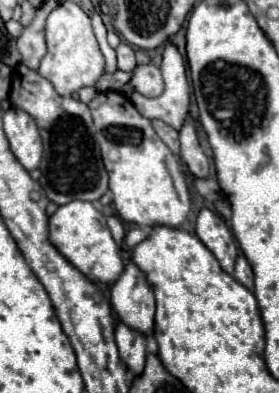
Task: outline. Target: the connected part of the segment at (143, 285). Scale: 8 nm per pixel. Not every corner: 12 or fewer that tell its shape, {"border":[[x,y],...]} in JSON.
{"border":[[135,262],[111,286],[119,320],[153,332],[153,290]]}

